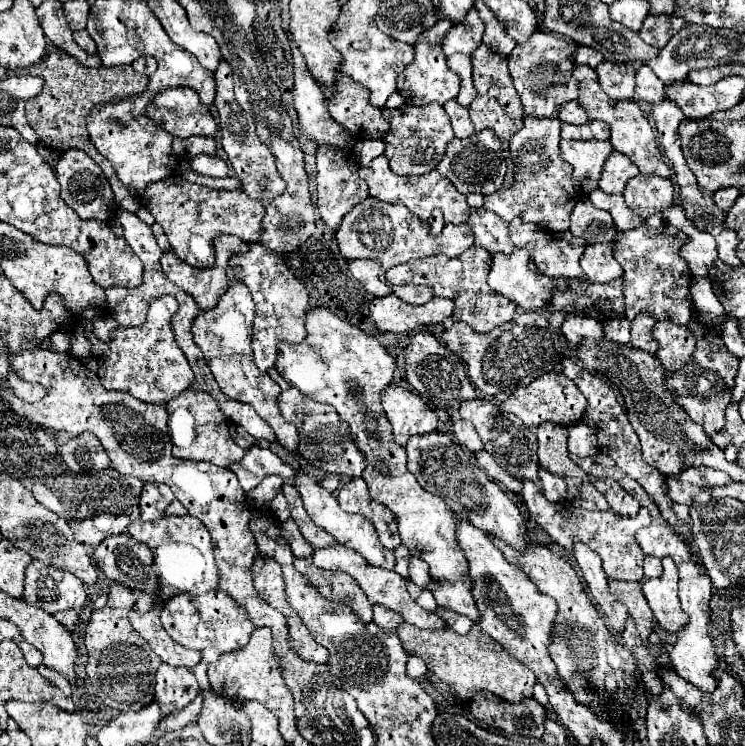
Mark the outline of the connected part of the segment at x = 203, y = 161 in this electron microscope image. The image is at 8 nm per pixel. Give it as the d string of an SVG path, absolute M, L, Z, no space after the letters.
M196 155L194 159L188 161L188 167L196 175L210 175L210 177L226 177L230 175L230 169L224 159L218 155L208 157L208 155Z

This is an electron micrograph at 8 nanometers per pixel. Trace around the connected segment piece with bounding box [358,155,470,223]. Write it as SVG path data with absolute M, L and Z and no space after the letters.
M380 155L370 165L360 167L358 175L368 183L372 197L376 197L384 203L406 205L422 223L426 223L426 219L430 219L432 209L442 209L446 223L466 223L470 217L470 207L466 203L466 195L458 193L456 187L450 183L450 179L442 179L442 175L438 175L436 169L426 175L420 175L420 177L398 177L390 171L388 159L384 155Z

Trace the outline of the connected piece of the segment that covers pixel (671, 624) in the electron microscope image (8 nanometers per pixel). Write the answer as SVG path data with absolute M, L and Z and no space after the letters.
M662 557L662 567L664 571L658 579L644 581L642 593L660 627L676 633L686 627L686 613L678 599L678 567L670 557Z

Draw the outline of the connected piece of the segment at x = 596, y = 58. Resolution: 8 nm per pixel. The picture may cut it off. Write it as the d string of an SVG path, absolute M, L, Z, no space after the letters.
M578 47L578 53L576 53L576 63L578 65L590 65L590 67L598 67L598 63L604 61L604 55L590 49L590 47Z

